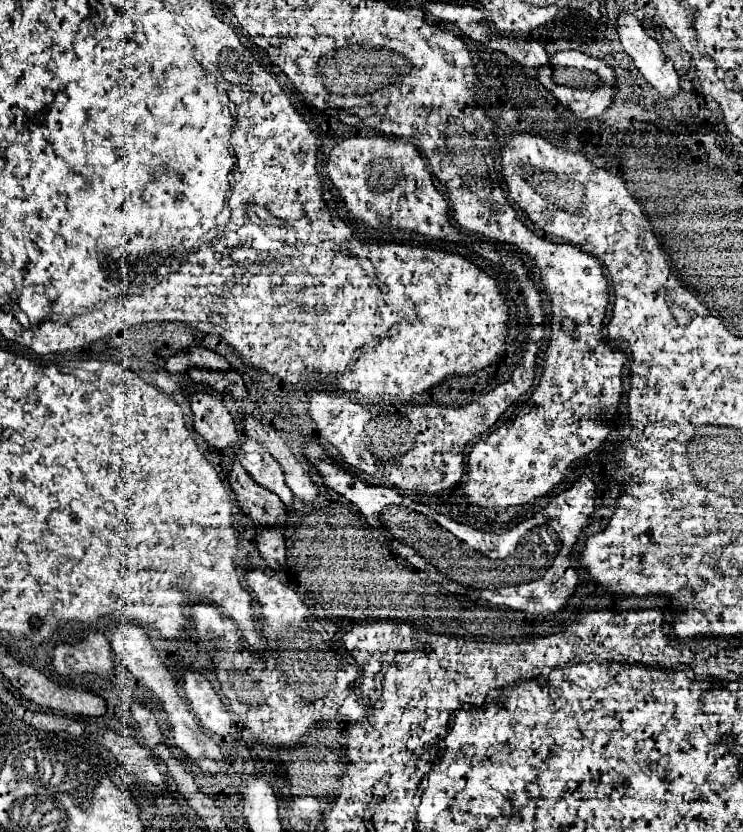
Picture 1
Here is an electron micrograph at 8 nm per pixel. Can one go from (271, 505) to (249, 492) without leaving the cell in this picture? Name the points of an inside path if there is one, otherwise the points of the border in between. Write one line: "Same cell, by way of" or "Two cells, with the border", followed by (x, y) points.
Same cell, by way of (271, 503), (261, 498)

